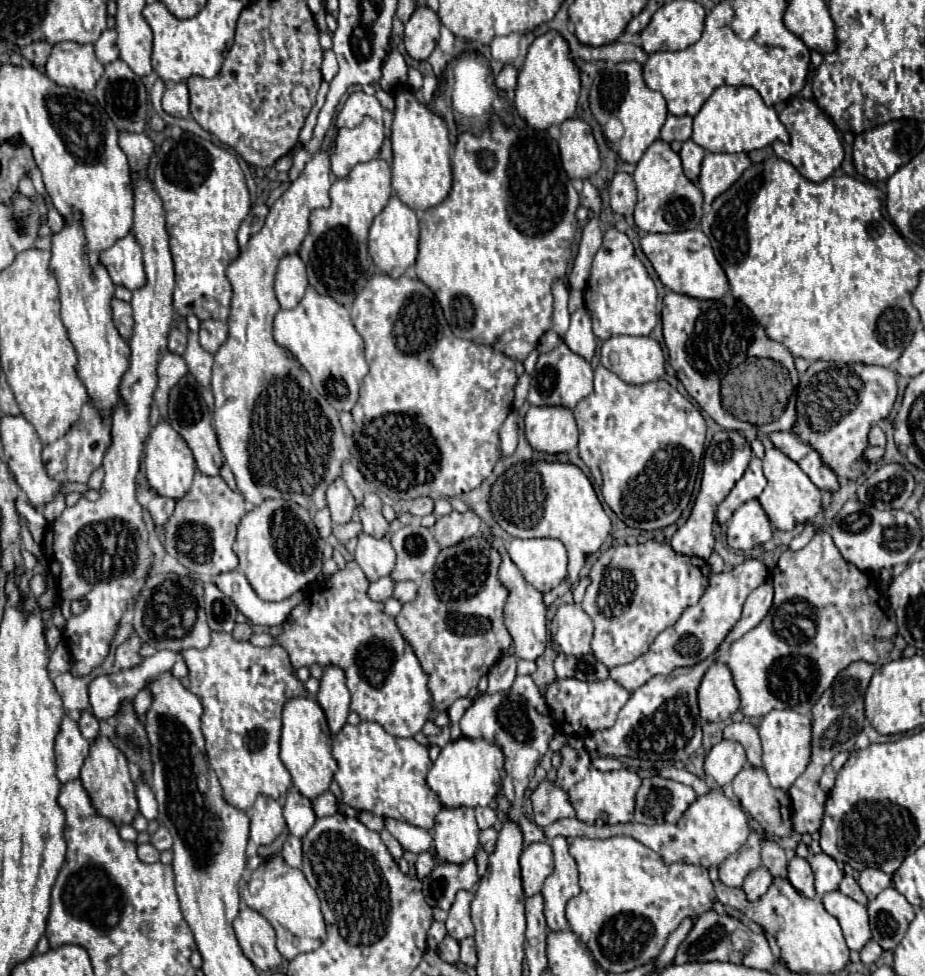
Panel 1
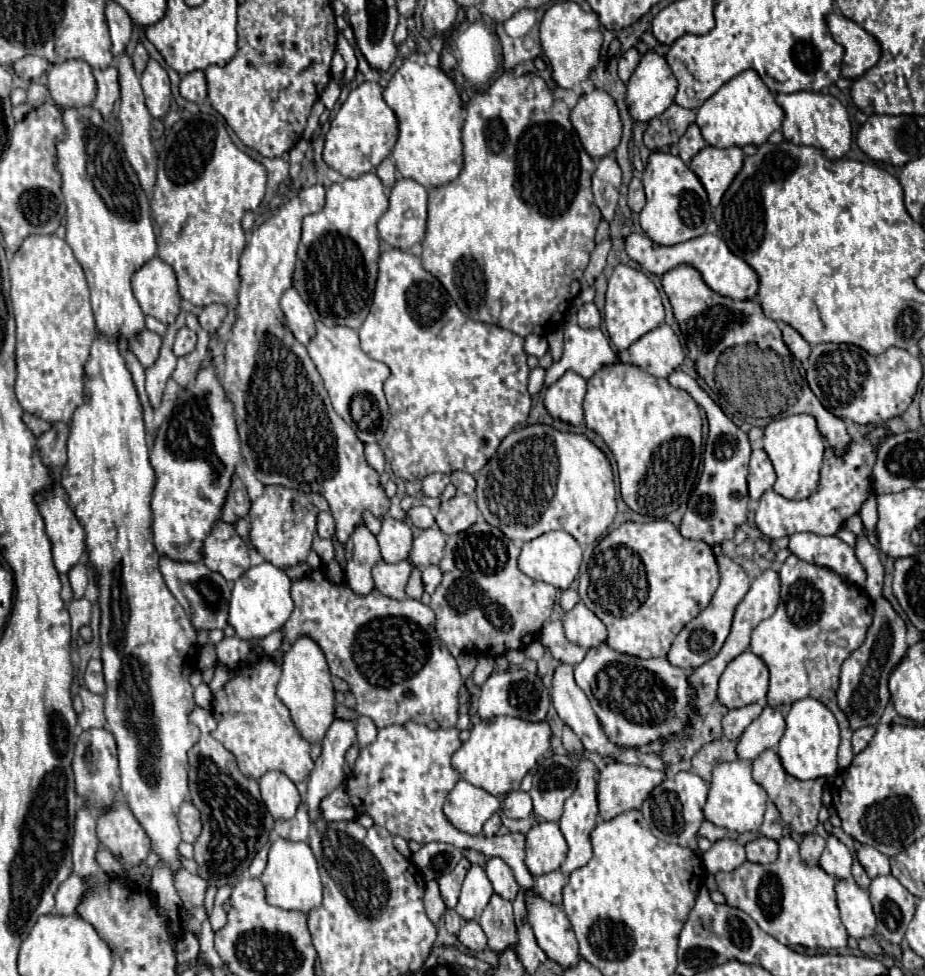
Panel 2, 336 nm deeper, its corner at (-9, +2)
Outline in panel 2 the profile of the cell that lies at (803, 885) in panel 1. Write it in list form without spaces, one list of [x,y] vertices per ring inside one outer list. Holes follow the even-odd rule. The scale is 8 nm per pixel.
[[[811,832],[803,836],[801,840],[801,858],[807,864],[819,864],[819,856],[825,848],[825,838],[821,838],[817,832]]]

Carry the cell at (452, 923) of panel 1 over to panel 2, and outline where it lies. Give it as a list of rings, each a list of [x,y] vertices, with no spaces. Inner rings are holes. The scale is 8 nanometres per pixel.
[[[473,864],[463,880],[463,888],[461,888],[455,912],[465,920],[479,920],[481,912],[489,904],[491,894],[493,894],[493,888],[487,874],[483,872],[483,866]]]

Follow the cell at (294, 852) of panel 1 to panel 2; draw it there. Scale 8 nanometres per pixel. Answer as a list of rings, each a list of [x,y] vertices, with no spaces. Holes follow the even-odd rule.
[[[301,804],[297,814],[291,820],[277,820],[275,822],[275,832],[291,842],[305,842],[309,836],[309,816],[307,816],[307,808]]]

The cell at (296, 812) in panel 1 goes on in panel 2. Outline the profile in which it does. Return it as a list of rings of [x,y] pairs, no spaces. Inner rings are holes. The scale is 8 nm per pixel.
[[[339,786],[337,790],[333,790],[323,802],[321,802],[321,812],[323,812],[323,820],[331,822],[331,820],[353,820],[355,818],[355,808],[345,792],[343,786]]]

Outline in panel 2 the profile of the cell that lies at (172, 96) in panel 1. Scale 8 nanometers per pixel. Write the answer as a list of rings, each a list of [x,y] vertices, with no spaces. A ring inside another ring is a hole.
[[[201,70],[189,72],[181,78],[179,84],[181,96],[195,102],[195,104],[203,104],[207,100],[207,82],[205,82],[205,74]]]

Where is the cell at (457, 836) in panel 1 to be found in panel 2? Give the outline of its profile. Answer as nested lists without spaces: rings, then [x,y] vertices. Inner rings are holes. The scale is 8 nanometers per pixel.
[[[459,780],[455,788],[449,792],[443,810],[457,830],[477,836],[481,834],[483,824],[499,808],[501,802],[497,796],[469,784],[467,780]]]

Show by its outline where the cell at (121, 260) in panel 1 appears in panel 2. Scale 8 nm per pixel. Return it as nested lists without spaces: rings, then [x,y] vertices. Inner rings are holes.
[[[157,256],[135,272],[133,294],[141,310],[163,324],[173,324],[181,312],[181,296],[177,292],[175,272]]]

